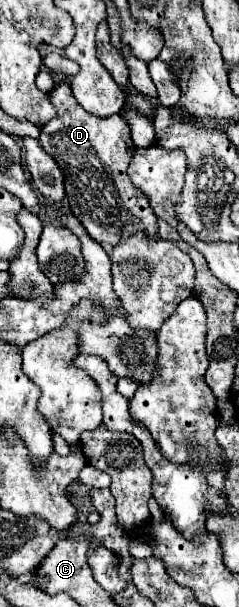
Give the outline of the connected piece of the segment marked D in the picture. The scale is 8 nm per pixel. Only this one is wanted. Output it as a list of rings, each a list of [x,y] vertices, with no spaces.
[[[70,76],[62,78],[50,92],[50,102],[56,108],[56,116],[42,126],[38,140],[42,148],[58,162],[64,174],[64,188],[72,214],[106,250],[118,244],[122,228],[130,220],[142,220],[146,232],[154,236],[158,232],[158,218],[150,208],[150,200],[144,192],[134,188],[126,174],[126,168],[134,156],[128,124],[118,114],[102,118],[86,112],[72,96]]]

